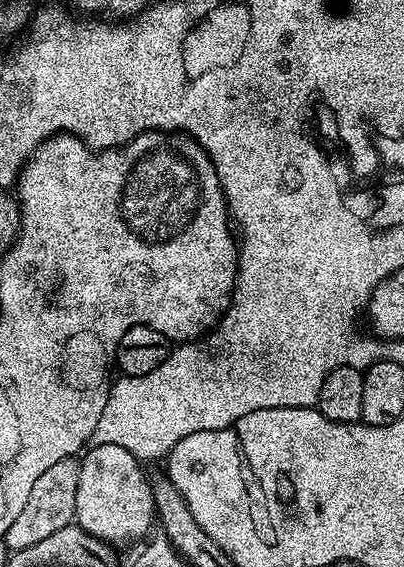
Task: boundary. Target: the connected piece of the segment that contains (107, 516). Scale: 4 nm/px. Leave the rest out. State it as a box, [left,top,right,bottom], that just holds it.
[75,444,156,544]

